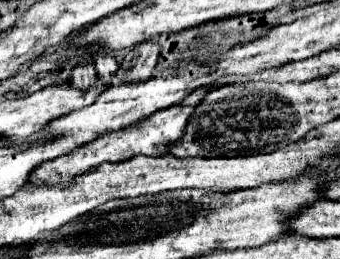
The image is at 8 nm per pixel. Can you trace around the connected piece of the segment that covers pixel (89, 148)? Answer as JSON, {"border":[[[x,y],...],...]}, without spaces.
{"border":[[[208,86],[206,88],[198,88],[194,92],[190,92],[180,104],[174,104],[166,110],[158,110],[154,112],[150,118],[144,118],[128,128],[122,128],[118,132],[110,132],[110,134],[102,134],[102,138],[96,138],[94,142],[88,142],[86,146],[80,146],[78,150],[72,150],[68,154],[62,154],[54,160],[42,162],[38,164],[38,168],[30,174],[28,182],[30,184],[64,184],[70,182],[74,176],[78,174],[86,174],[86,170],[94,170],[98,168],[102,162],[124,162],[130,160],[138,154],[144,156],[164,156],[168,154],[168,142],[178,140],[184,134],[184,126],[192,114],[192,110],[204,100],[204,96],[208,94]]]}

